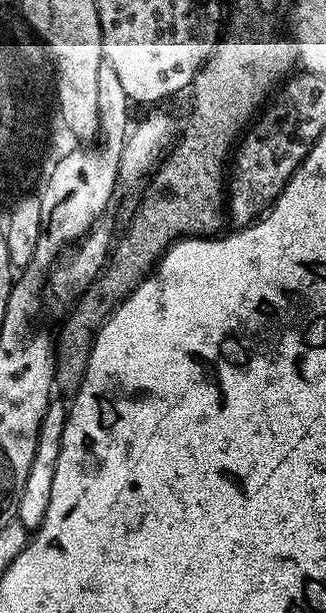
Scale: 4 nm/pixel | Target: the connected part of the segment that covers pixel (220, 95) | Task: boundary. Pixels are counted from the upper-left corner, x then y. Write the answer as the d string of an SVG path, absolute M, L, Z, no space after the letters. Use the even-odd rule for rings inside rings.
M278 34L273 39L234 39L233 42L221 46L221 52L217 52L215 57L209 56L199 67L190 86L193 100L184 128L182 125L174 146L150 173L146 181L147 189L143 192L143 201L132 214L127 229L120 236L118 233L109 252L109 263L79 295L78 300L70 305L71 313L64 318L63 325L59 328L59 337L53 340L53 384L58 391L60 388L66 394L71 394L79 387L99 327L114 312L120 300L124 300L147 277L148 272L158 264L159 257L176 240L211 238L224 231L227 161L238 138L267 102L270 94L280 82L296 71L298 59L299 46L294 39L290 35ZM233 68L243 72L239 80L229 80L229 70Z

